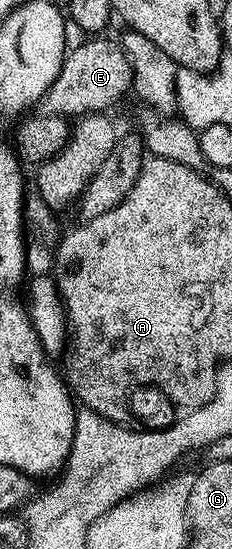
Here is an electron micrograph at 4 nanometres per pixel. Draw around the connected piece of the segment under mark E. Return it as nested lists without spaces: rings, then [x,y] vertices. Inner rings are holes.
[[[87,38],[81,46],[70,49],[63,58],[63,65],[49,90],[43,95],[41,108],[46,115],[63,116],[66,118],[79,118],[84,114],[103,114],[111,108],[132,87],[131,63],[125,58],[122,47],[107,38]]]

